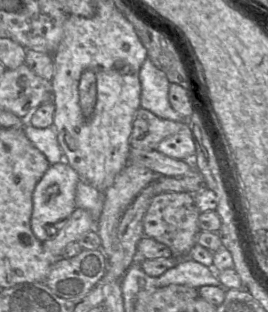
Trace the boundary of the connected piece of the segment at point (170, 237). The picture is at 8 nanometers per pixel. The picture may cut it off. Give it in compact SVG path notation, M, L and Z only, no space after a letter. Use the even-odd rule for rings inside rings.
M165 192L156 195L144 216L144 235L168 246L172 256L187 258L196 244L196 235L200 229L198 219L200 211L195 204L193 194L188 192Z

